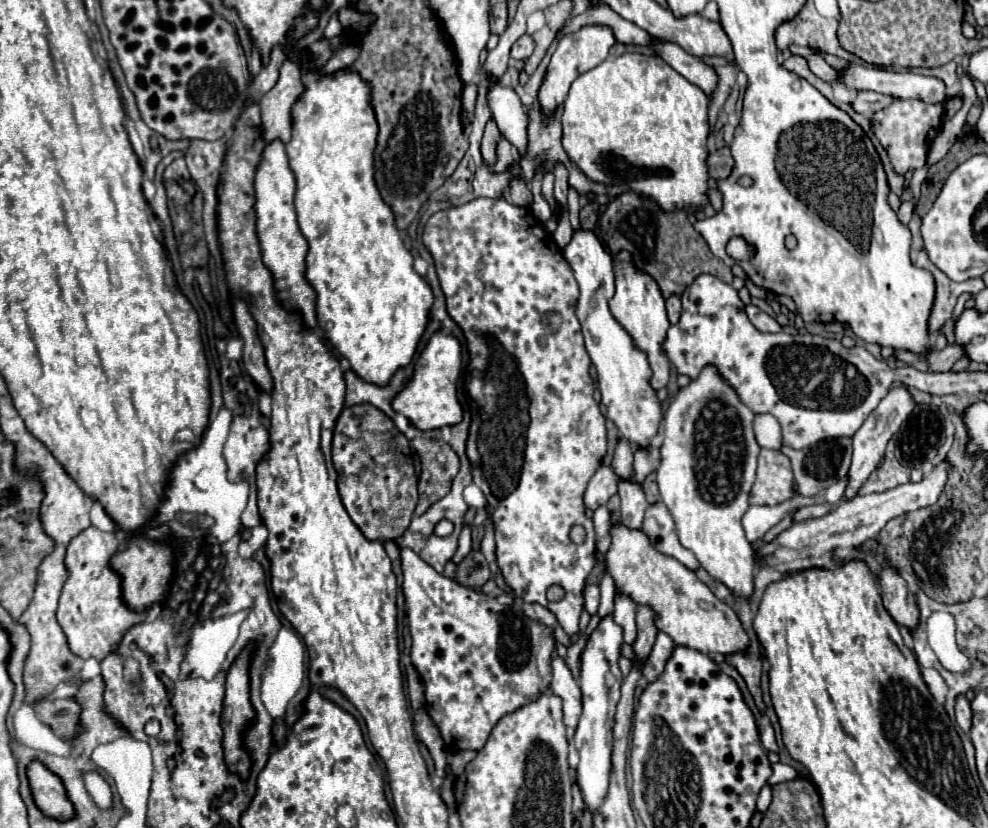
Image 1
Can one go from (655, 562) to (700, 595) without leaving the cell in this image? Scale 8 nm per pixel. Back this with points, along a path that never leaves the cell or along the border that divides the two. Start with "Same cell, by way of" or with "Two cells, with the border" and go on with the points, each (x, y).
Same cell, by way of (682, 574)

